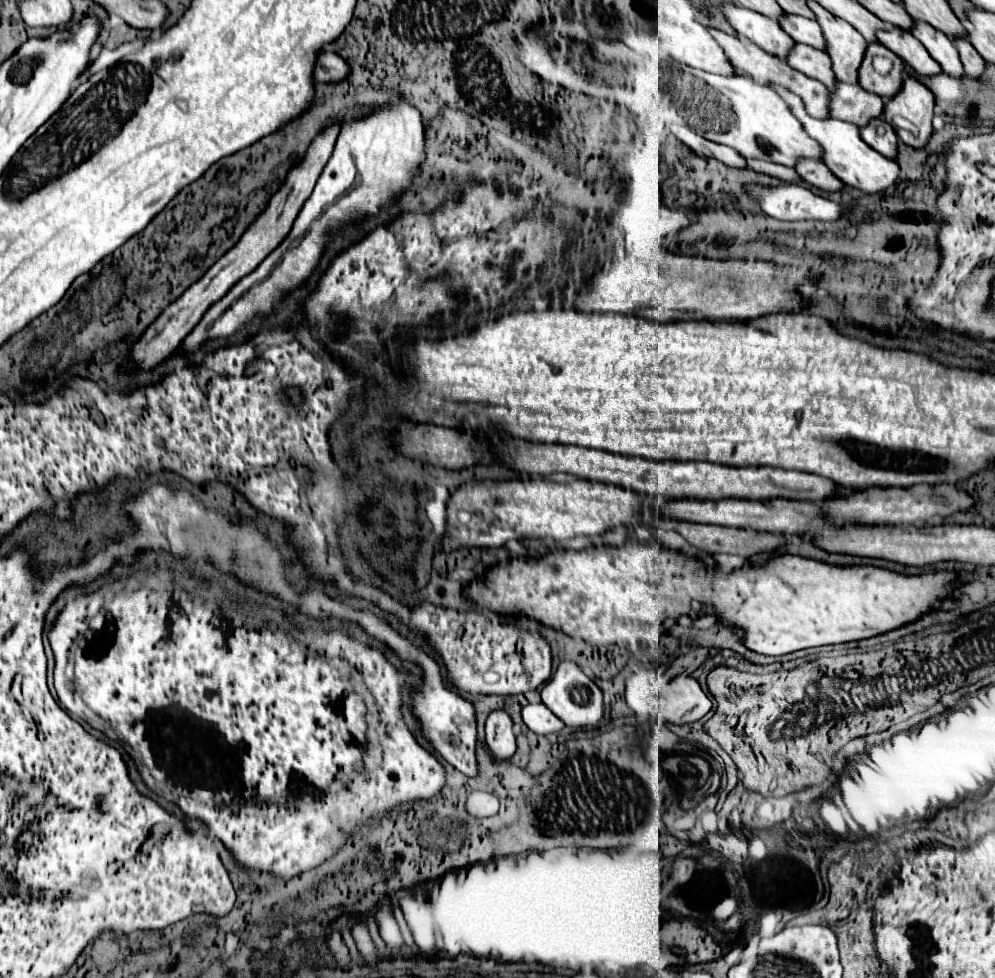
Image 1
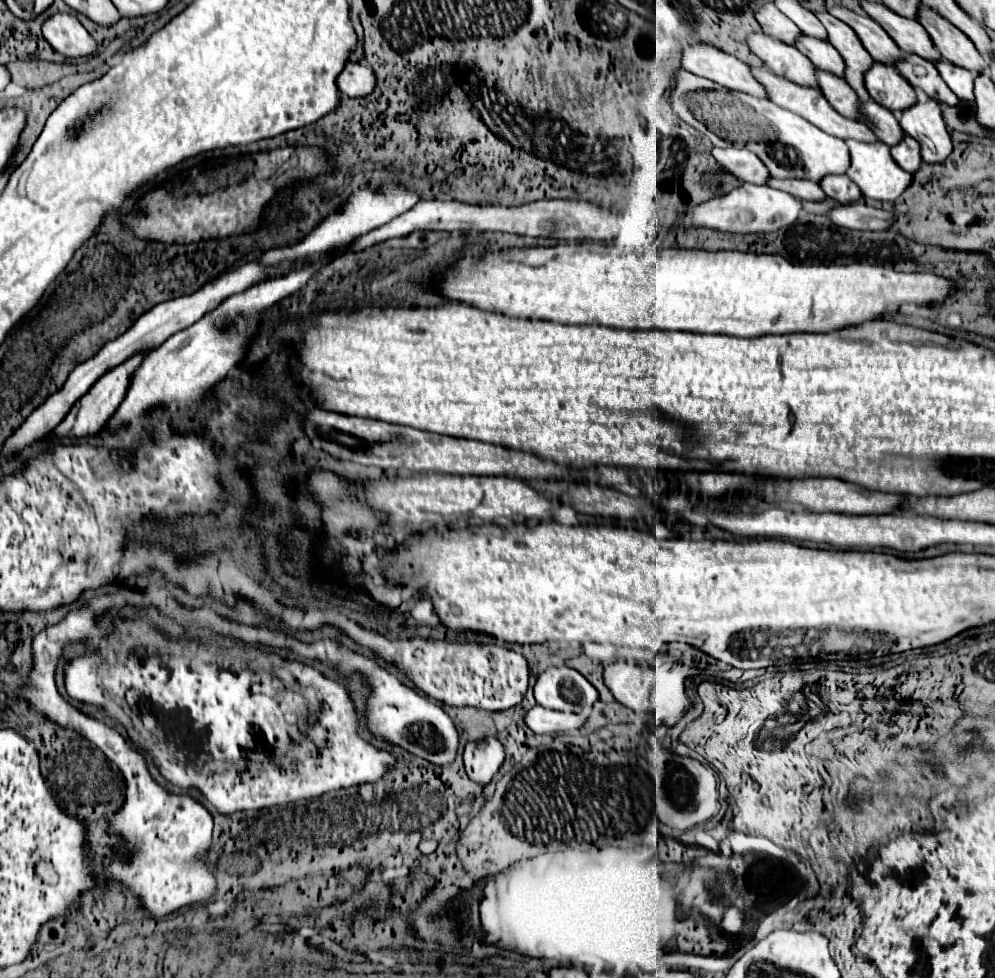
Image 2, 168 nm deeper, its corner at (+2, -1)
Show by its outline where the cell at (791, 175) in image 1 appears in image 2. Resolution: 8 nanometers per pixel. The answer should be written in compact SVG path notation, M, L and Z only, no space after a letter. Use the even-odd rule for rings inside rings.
M771 178L769 186L785 190L785 192L789 192L801 200L809 200L809 202L823 202L827 198L825 192L821 190L821 186L811 182L811 180L777 180L777 178Z

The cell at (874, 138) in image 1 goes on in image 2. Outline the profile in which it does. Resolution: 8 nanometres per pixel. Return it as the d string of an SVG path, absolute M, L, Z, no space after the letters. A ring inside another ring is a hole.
M905 136L897 146L893 146L891 156L905 172L911 172L911 174L915 174L923 164L921 148L911 136Z

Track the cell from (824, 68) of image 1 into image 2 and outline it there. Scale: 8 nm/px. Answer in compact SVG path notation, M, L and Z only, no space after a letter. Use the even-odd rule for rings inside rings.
M817 70L817 76L819 76L819 84L821 84L821 92L823 96L827 98L827 102L843 116L847 118L855 118L859 120L859 96L855 96L855 90L851 90L851 86L831 74L831 72L823 72L823 70Z

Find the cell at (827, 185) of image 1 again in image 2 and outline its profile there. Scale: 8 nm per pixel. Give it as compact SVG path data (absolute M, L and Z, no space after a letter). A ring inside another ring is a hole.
M827 176L821 180L821 188L823 192L837 200L839 204L853 204L857 200L861 200L861 192L859 192L859 186L855 182L849 180L849 176Z

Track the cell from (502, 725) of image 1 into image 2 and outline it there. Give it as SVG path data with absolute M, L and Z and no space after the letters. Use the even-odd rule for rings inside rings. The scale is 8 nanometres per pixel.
M493 736L483 738L479 742L469 742L463 752L467 776L483 786L491 782L493 774L497 774L503 760L505 760L503 744Z

